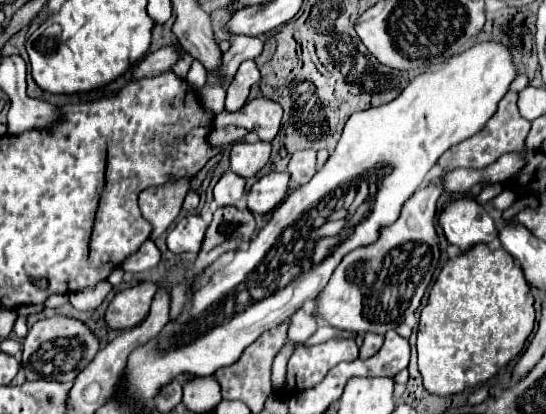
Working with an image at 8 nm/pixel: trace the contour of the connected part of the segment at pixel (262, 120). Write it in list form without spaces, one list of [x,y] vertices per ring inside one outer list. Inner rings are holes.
[[[258,97],[248,101],[242,109],[234,113],[222,111],[220,115],[216,115],[214,127],[216,129],[228,127],[228,125],[244,127],[248,131],[256,131],[256,135],[262,141],[272,141],[280,129],[280,121],[282,121],[282,107],[272,99]]]

